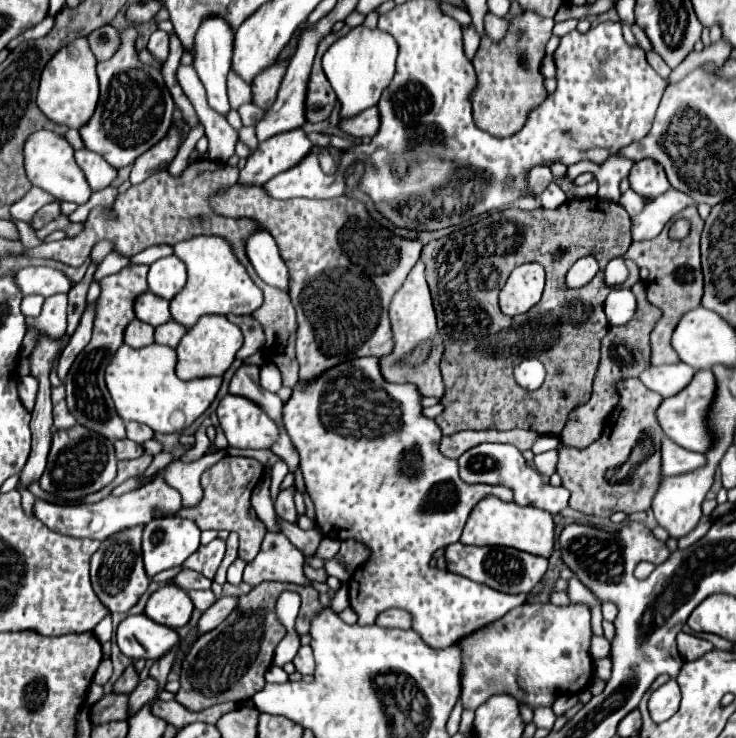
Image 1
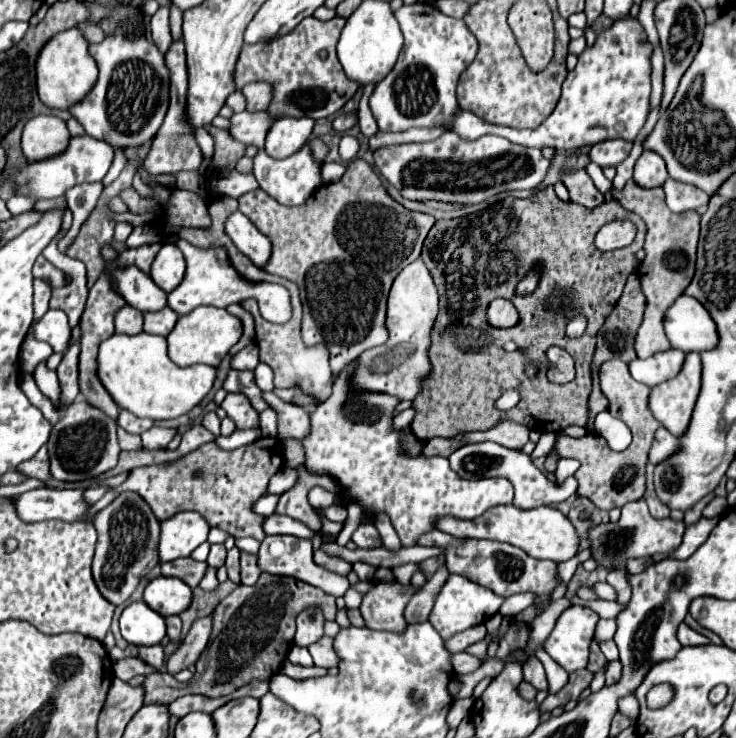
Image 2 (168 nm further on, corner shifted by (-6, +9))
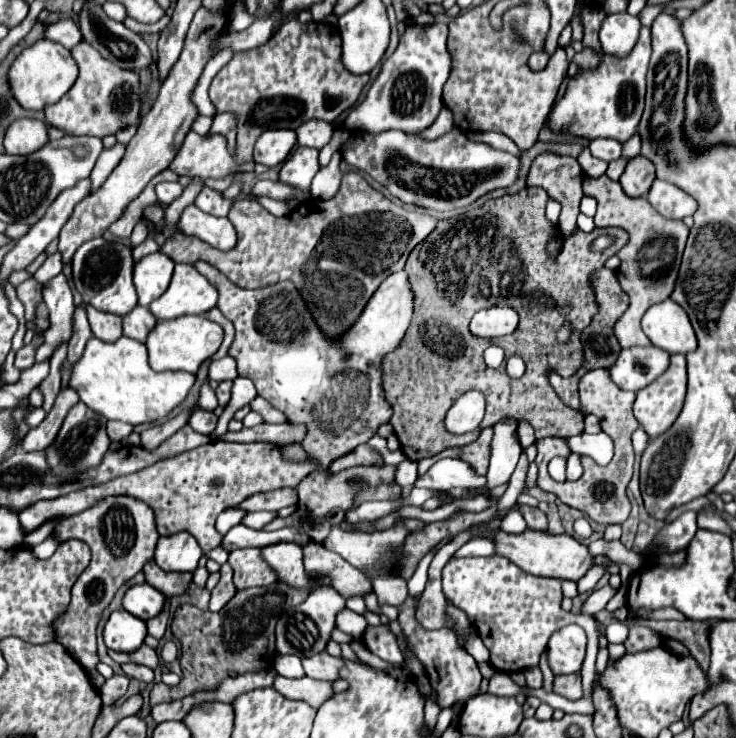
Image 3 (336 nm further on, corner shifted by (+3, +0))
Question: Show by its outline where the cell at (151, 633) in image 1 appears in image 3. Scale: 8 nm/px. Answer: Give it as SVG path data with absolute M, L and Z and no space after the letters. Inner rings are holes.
M115 610L105 624L103 638L109 650L133 652L143 646L147 638L147 626L127 610Z

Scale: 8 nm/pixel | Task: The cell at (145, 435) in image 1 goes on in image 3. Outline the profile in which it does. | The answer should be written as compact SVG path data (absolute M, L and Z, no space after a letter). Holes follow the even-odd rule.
M111 420L107 424L107 434L113 442L123 442L129 434L133 432L133 426L127 422L119 422L119 420Z

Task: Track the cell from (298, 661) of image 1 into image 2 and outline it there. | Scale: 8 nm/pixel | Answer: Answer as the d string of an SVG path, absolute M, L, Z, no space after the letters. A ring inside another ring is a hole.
M322 637L314 645L310 645L308 649L310 649L310 655L312 655L316 667L330 669L330 667L338 665L338 657L336 657L336 651L332 649L332 639L330 637Z

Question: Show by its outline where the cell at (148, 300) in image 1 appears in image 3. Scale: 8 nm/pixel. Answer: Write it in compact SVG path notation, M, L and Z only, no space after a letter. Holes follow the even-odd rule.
M93 238L79 246L73 256L73 282L81 292L83 302L91 304L101 312L111 312L117 316L129 314L137 306L137 290L133 284L133 258L131 248L121 242L109 242L103 238Z

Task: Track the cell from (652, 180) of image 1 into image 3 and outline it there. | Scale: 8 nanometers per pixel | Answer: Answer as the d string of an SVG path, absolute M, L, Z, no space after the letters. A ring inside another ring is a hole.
M635 156L629 160L623 176L621 176L621 186L627 196L645 196L655 182L655 166L649 162L645 156Z

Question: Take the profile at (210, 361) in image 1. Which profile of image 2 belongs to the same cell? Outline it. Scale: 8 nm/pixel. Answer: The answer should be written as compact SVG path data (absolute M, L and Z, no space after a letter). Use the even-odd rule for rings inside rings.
M196 307L192 313L182 315L180 321L176 321L172 333L168 333L168 357L180 365L196 365L206 363L212 367L218 367L222 357L230 351L230 347L240 339L242 335L242 323L238 317L230 315L226 309L218 307Z

